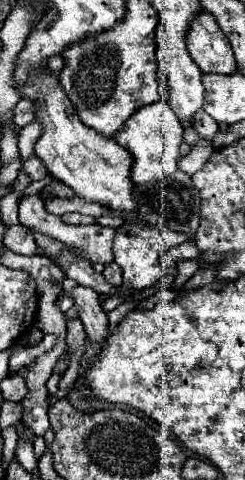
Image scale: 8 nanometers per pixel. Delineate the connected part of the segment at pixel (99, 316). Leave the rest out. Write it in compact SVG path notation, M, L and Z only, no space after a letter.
M76 285L72 291L62 291L60 295L68 295L68 297L74 299L74 305L80 311L80 321L84 323L86 335L94 343L106 345L106 337L108 337L108 315L102 309L100 295L94 289L82 287L82 285Z

